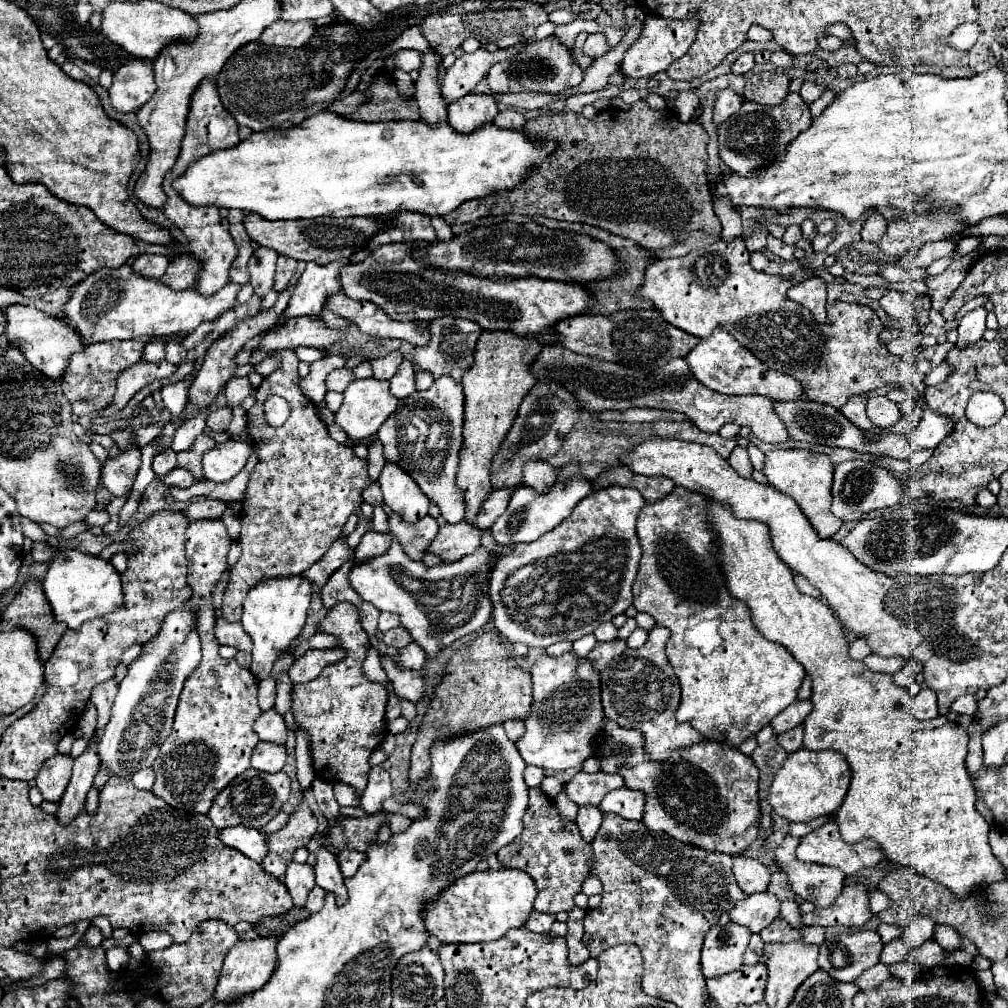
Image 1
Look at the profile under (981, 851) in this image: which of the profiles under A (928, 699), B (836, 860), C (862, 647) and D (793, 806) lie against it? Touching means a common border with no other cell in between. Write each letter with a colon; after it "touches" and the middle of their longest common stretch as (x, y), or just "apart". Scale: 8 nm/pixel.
A: touches (923, 719)
B: touches (859, 841)
C: touches (849, 653)
D: touches (847, 764)

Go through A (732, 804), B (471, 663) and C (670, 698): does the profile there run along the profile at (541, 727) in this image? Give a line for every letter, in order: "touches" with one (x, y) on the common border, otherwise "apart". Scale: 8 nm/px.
A: touches (596, 736)
B: touches (532, 695)
C: touches (600, 695)

